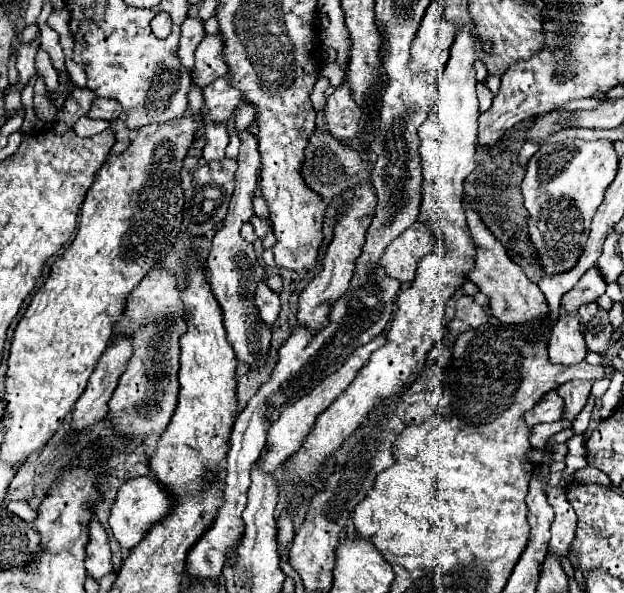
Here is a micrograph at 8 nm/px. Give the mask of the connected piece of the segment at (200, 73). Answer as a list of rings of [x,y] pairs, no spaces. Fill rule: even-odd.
[[[220,33],[206,35],[196,49],[196,65],[194,65],[194,83],[206,87],[214,79],[228,73],[224,63],[224,39]]]

